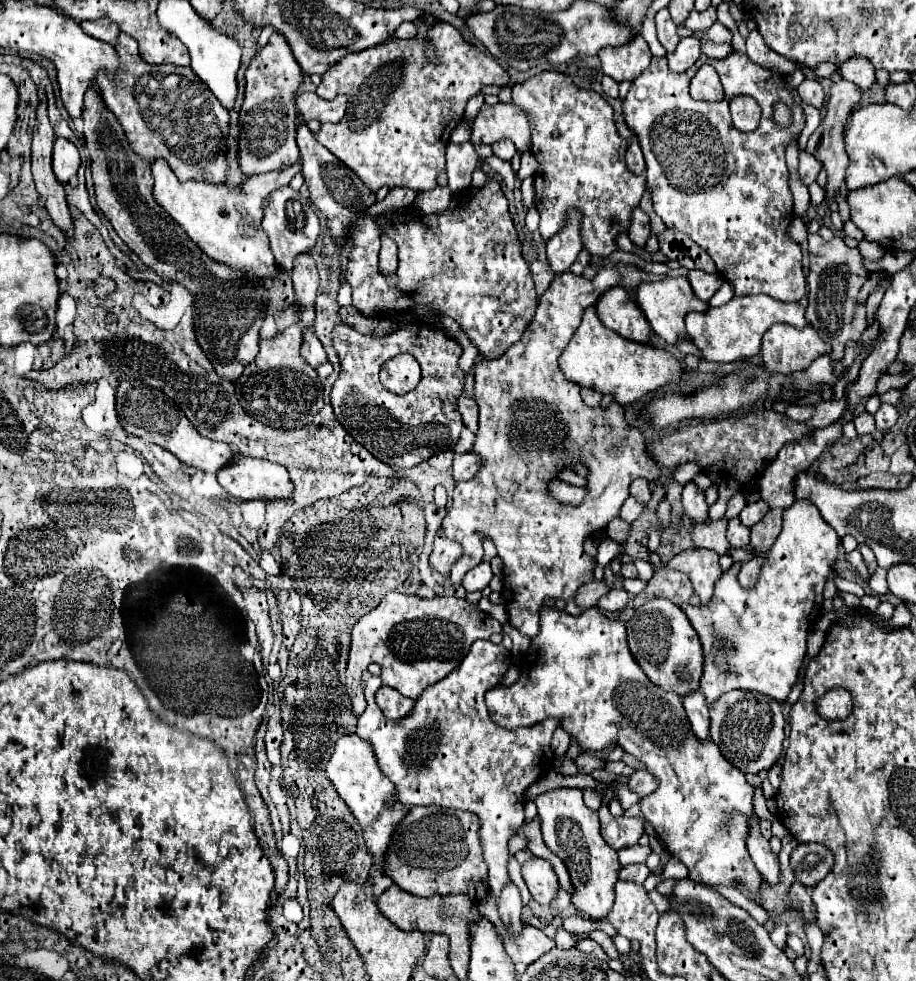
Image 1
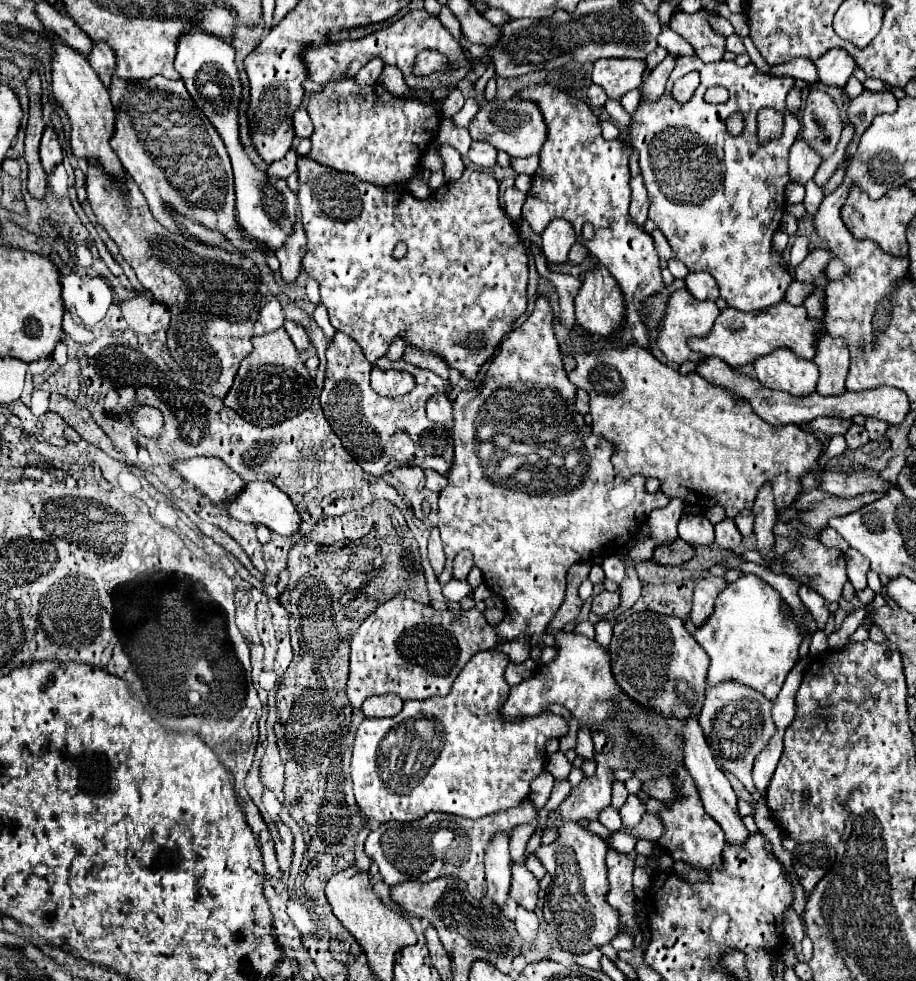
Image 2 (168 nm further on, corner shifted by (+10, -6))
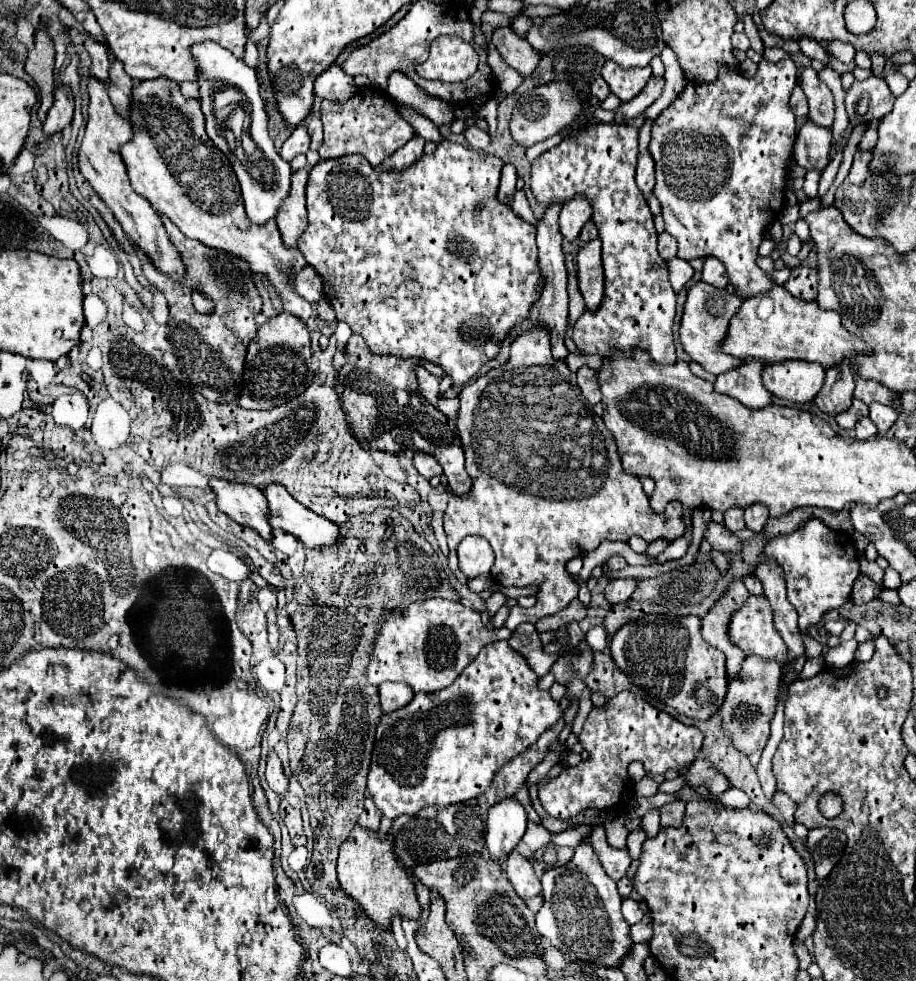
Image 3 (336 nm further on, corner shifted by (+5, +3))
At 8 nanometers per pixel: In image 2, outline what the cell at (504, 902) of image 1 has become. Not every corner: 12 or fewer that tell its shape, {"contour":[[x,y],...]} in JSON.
{"contour":[[508,836],[486,848],[486,896],[500,908],[508,900]]}

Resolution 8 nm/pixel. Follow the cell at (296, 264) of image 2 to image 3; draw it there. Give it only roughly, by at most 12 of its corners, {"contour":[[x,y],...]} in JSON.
{"contour":[[307,169],[291,177],[291,189],[277,213],[287,247],[307,227]]}

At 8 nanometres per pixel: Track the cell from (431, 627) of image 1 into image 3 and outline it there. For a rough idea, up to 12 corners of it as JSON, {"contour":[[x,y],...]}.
{"contour":[[445,599],[387,617],[365,675],[449,687],[509,637]]}

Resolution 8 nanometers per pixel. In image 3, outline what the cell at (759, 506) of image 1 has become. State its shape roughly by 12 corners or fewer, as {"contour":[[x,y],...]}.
{"contour":[[761,503],[745,509],[745,523],[761,533],[769,511]]}

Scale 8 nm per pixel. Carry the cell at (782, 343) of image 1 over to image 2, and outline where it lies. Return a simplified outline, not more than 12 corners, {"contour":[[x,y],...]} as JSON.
{"contour":[[790,348],[756,358],[756,378],[772,390],[816,390],[816,362]]}

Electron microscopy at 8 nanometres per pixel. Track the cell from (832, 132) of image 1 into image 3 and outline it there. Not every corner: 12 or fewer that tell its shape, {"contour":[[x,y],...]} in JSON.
{"contour":[[813,67],[801,71],[799,85],[809,103],[809,119],[831,127],[833,95]]}

